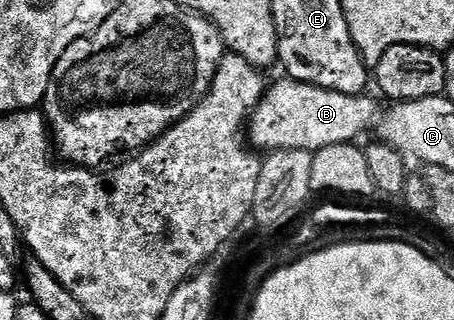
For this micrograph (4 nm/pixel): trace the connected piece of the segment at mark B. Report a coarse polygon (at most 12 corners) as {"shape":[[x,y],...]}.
{"shape":[[281,77],[246,123],[257,151],[355,143],[369,96]]}

